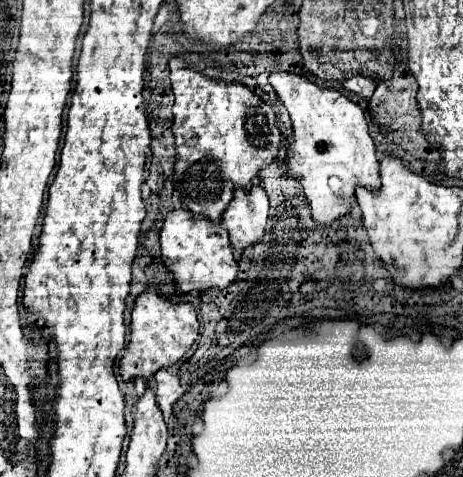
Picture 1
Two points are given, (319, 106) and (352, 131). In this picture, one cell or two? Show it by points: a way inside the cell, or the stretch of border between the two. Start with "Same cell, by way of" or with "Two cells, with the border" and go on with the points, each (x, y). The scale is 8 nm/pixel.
Same cell, by way of (339, 120)

